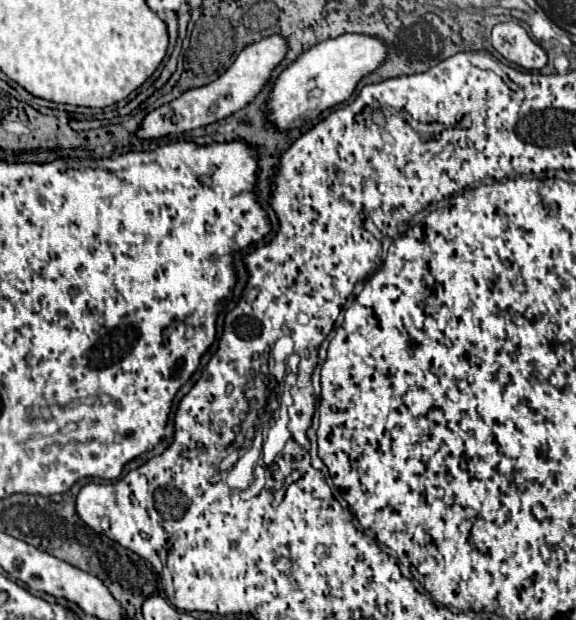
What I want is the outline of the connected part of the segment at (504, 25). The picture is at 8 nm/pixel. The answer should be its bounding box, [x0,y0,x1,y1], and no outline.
[490,22,548,70]

